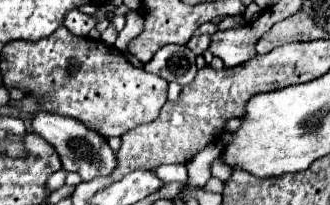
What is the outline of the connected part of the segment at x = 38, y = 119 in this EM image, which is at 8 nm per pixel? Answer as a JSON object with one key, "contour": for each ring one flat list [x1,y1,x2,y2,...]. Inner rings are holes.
{"contour":[[37,111,33,117,33,129,37,135,41,135,43,139,47,139,55,151,59,153,61,161,65,163,63,167,67,171,75,171,83,177,83,181,91,181,93,177,99,175,109,175,115,165,117,165,117,157,111,151,111,147,107,145,107,139,101,137,99,133,87,129,81,121,75,121,71,117,61,117,61,115,51,115,45,111]]}

